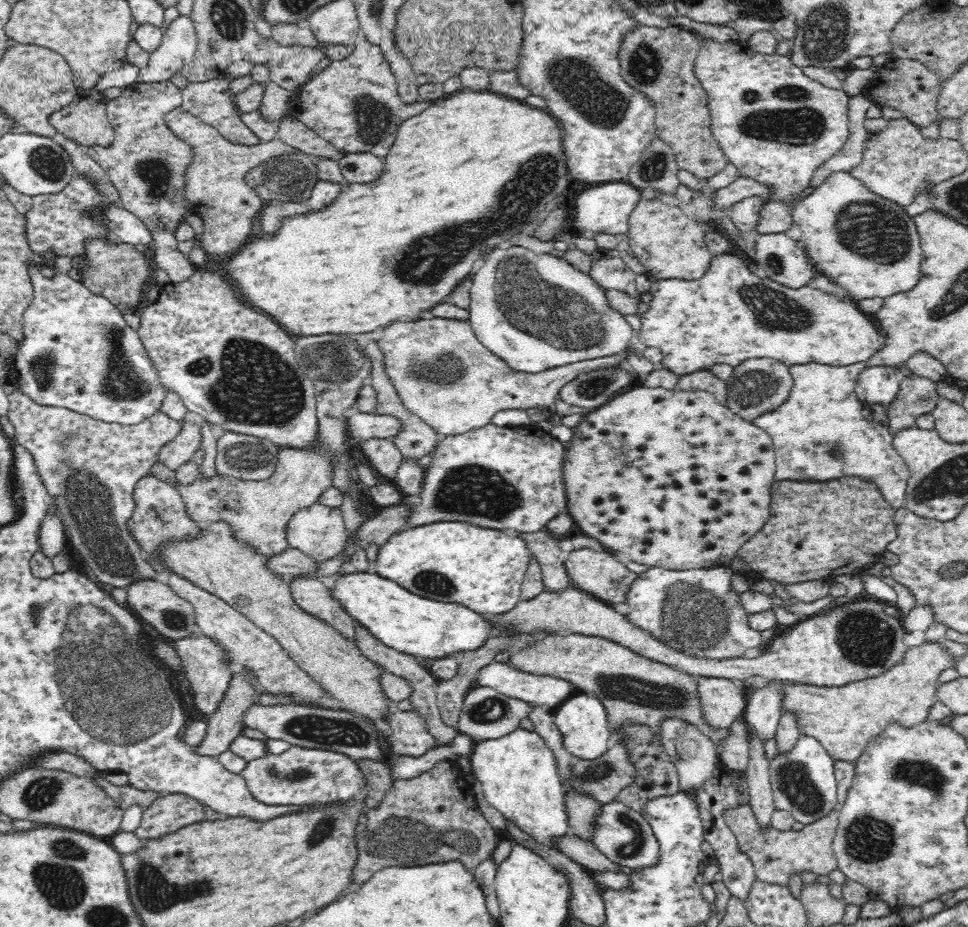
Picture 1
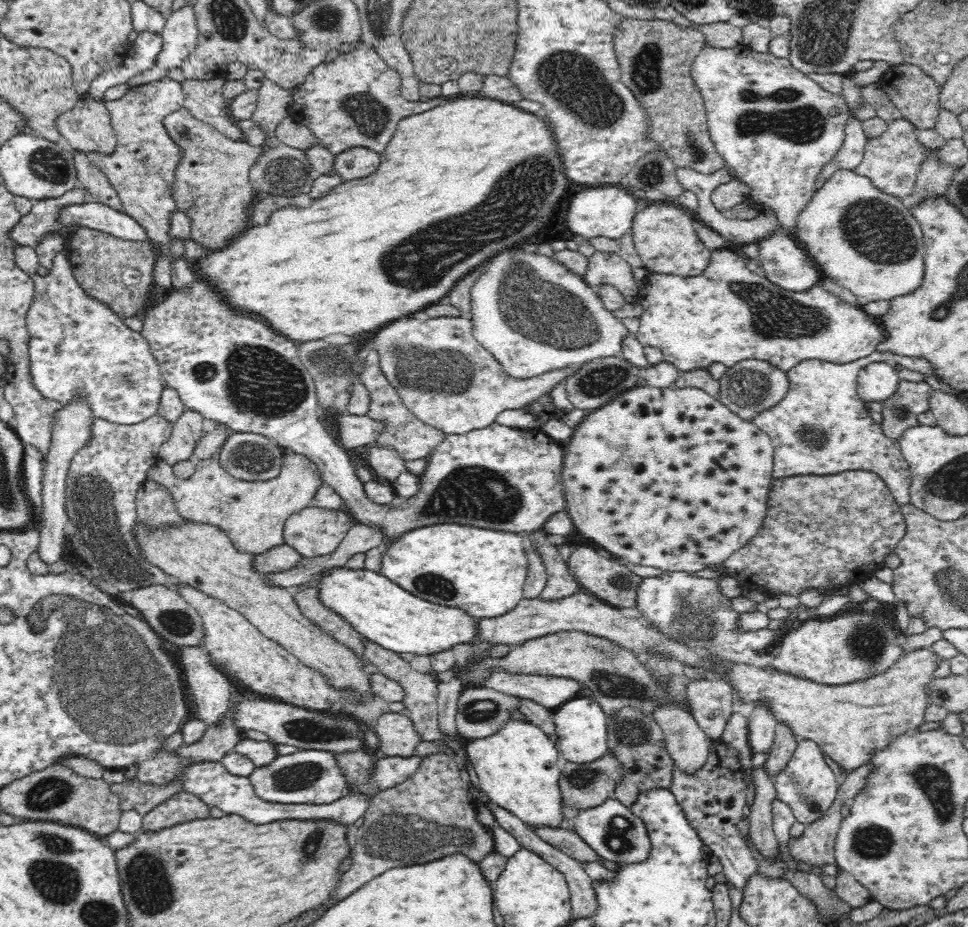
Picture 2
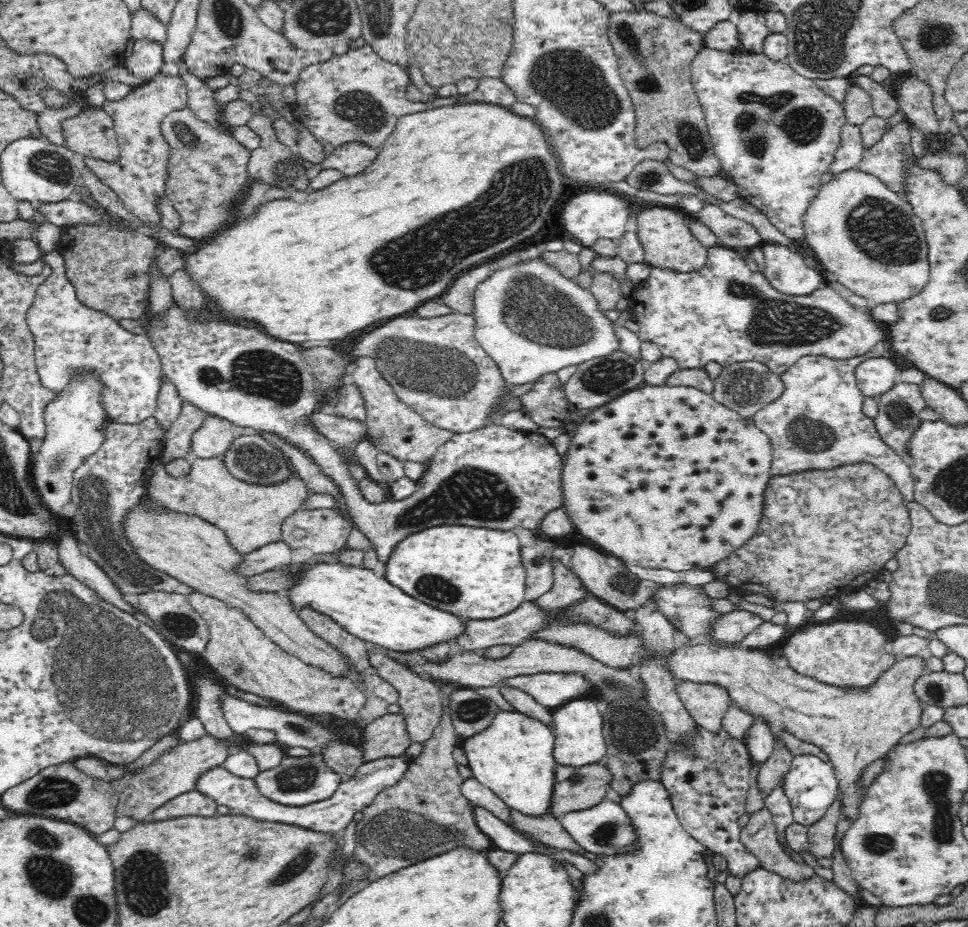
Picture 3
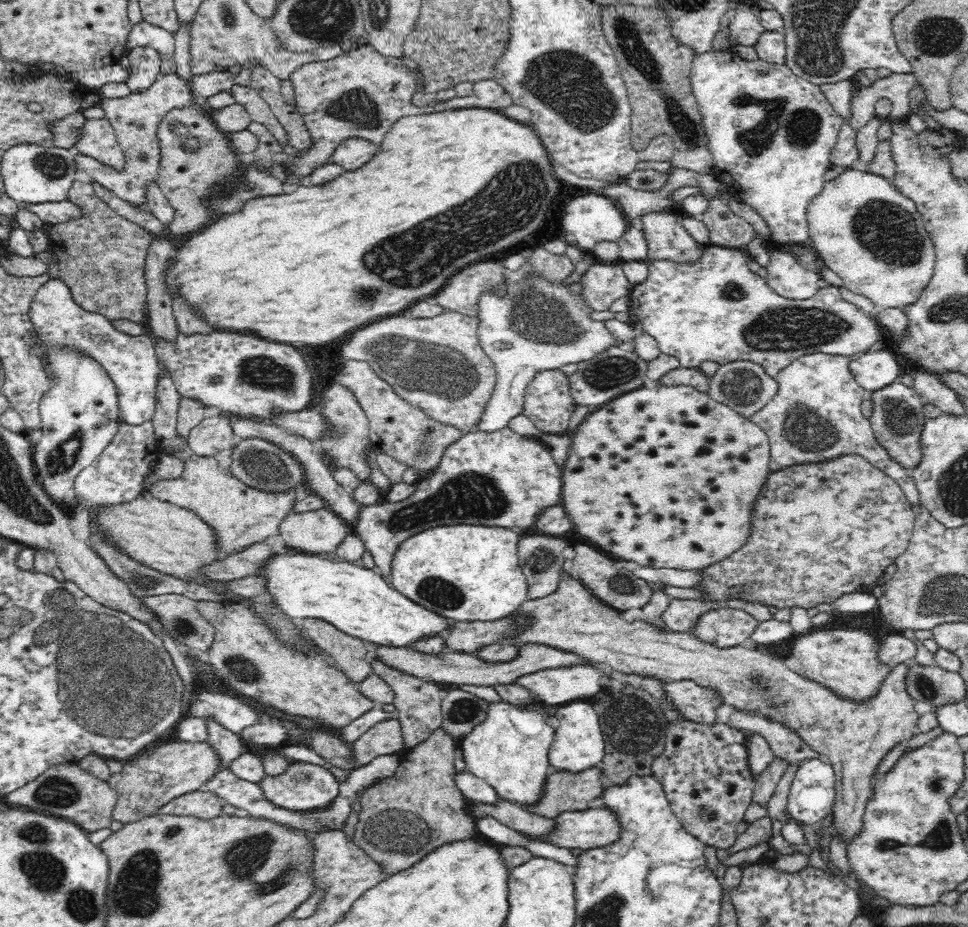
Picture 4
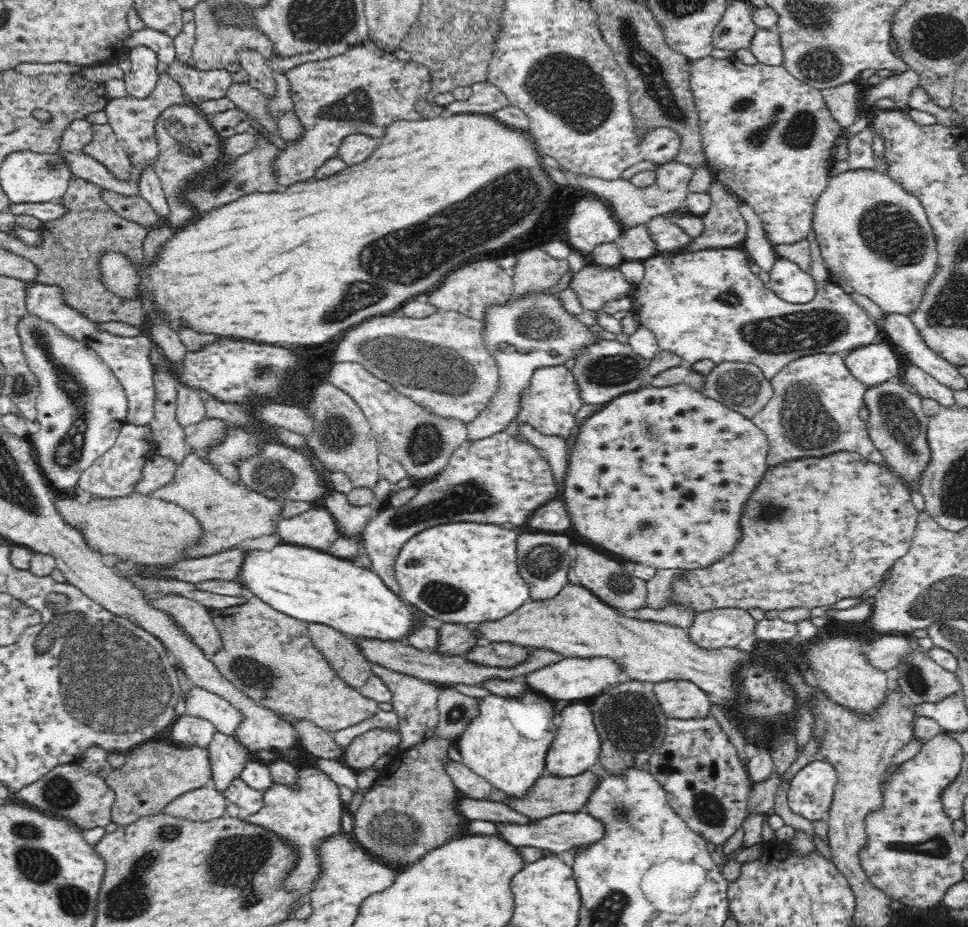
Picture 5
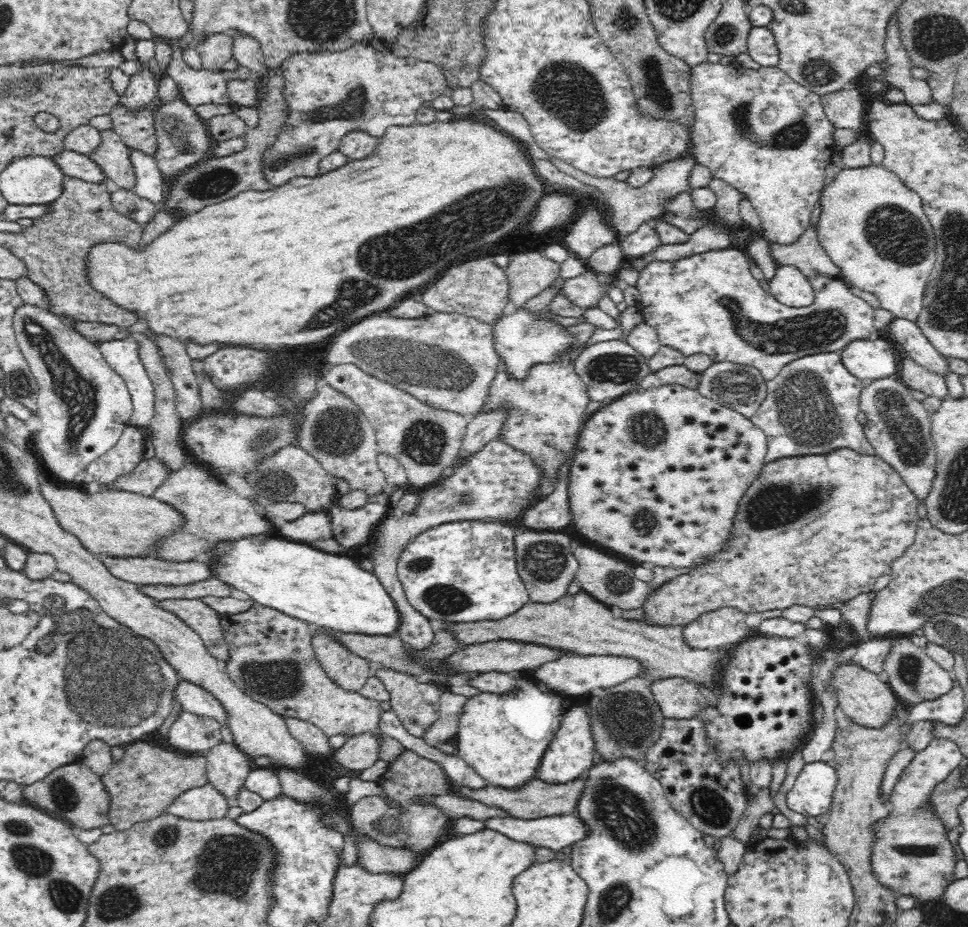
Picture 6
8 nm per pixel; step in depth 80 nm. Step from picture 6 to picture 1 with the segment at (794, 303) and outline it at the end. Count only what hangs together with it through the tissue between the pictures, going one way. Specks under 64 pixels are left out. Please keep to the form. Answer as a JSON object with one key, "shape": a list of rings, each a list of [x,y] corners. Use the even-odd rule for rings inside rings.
{"shape":[[[783,232],[761,234],[752,257],[764,268],[766,276],[786,288],[810,284],[818,270],[802,246]]]}

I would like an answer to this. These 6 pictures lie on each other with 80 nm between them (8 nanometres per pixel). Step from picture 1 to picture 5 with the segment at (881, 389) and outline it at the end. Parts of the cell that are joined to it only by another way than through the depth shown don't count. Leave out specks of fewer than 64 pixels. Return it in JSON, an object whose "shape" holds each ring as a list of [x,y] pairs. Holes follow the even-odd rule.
{"shape":[[[885,340],[880,344],[870,344],[864,347],[854,348],[850,353],[843,354],[848,370],[868,387],[882,384],[890,380],[898,380],[898,374],[901,371],[901,362],[899,356],[895,354],[893,345]]]}

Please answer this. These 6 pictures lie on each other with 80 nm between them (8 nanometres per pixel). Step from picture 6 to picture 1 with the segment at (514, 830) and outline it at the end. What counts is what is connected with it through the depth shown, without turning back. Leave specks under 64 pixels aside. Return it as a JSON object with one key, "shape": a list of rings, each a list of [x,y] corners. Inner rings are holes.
{"shape":[[[618,800],[601,806],[598,816],[593,820],[590,842],[610,861],[623,867],[642,868],[658,862],[658,842],[650,824],[639,812],[628,809]]]}

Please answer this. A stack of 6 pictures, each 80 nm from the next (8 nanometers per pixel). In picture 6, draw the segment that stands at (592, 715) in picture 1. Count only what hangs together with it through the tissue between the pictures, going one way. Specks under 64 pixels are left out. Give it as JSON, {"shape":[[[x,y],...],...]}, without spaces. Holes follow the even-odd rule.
{"shape":[[[580,706],[569,707],[563,714],[560,728],[554,740],[548,744],[535,775],[541,782],[547,784],[566,784],[583,778],[594,765],[594,739],[590,728],[590,717]]]}

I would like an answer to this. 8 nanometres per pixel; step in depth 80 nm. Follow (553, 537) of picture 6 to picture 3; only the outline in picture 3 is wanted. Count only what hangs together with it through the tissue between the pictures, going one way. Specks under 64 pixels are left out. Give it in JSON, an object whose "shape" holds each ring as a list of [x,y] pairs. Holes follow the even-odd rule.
{"shape":[[[535,538],[533,546],[520,546],[521,564],[526,571],[526,594],[525,600],[532,601],[546,594],[552,587],[554,582],[553,565],[554,560],[559,557],[560,549],[563,546],[556,548],[556,540],[549,538],[548,540]]]}

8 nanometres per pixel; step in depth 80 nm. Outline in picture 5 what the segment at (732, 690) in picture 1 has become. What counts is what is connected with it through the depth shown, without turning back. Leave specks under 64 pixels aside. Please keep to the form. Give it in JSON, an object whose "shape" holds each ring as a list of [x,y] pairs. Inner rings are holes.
{"shape":[[[668,680],[653,684],[654,694],[664,712],[672,718],[706,718],[711,702],[706,693],[693,682]]]}

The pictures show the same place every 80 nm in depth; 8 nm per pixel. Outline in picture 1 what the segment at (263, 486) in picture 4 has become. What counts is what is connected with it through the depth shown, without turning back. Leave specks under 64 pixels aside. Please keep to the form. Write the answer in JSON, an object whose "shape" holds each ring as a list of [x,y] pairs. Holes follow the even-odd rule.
{"shape":[[[224,433],[218,443],[216,470],[246,481],[261,481],[272,476],[278,462],[279,447],[258,436]]]}

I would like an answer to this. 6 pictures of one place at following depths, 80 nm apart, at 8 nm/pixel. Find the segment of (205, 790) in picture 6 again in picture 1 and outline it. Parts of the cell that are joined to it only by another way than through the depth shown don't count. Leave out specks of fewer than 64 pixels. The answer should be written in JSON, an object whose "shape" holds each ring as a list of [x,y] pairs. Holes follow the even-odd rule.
{"shape":[[[176,793],[165,794],[162,798],[158,798],[154,804],[148,806],[148,808],[145,808],[142,811],[142,823],[135,831],[136,837],[140,840],[158,840],[169,833],[177,832],[180,828],[206,821],[206,816],[204,815],[204,805],[196,799],[192,799],[189,795]]]}

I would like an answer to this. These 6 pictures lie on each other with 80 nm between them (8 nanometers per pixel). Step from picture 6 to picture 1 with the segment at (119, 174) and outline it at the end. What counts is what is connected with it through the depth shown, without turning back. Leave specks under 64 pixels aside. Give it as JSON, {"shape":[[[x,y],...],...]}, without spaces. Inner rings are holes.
{"shape":[[[77,89],[73,103],[50,115],[52,126],[80,145],[109,147],[115,132],[107,118],[106,99],[101,92]]]}

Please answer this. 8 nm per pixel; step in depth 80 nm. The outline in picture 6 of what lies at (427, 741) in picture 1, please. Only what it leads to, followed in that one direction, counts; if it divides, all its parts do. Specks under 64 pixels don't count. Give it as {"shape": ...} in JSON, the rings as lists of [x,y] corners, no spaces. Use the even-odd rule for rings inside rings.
{"shape":[[[370,733],[348,737],[340,748],[333,750],[332,756],[344,769],[364,771],[379,760],[378,739]]]}

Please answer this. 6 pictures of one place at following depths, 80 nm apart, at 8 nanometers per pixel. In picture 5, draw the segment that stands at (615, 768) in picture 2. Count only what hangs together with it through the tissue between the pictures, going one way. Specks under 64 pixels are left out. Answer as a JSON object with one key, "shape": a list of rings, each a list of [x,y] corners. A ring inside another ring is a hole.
{"shape":[[[589,771],[580,774],[580,776],[574,776],[574,778],[554,778],[545,775],[536,780],[536,783],[525,793],[523,798],[506,795],[501,802],[512,809],[516,809],[516,812],[528,816],[531,821],[536,821],[555,814],[577,813],[584,810],[588,798],[596,786],[597,776]]]}

